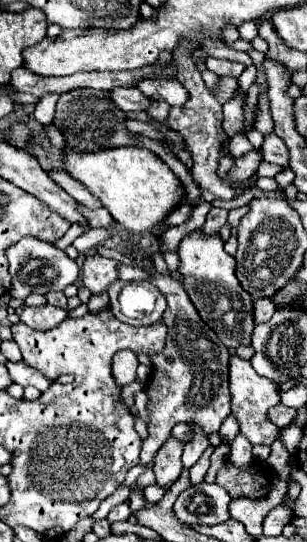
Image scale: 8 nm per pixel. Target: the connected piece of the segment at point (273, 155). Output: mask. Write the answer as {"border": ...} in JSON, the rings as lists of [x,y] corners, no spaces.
{"border":[[[271,133],[271,135],[265,137],[261,149],[263,149],[263,155],[265,155],[267,163],[281,165],[283,169],[289,165],[289,149],[287,149],[285,141],[279,139],[275,133]]]}

